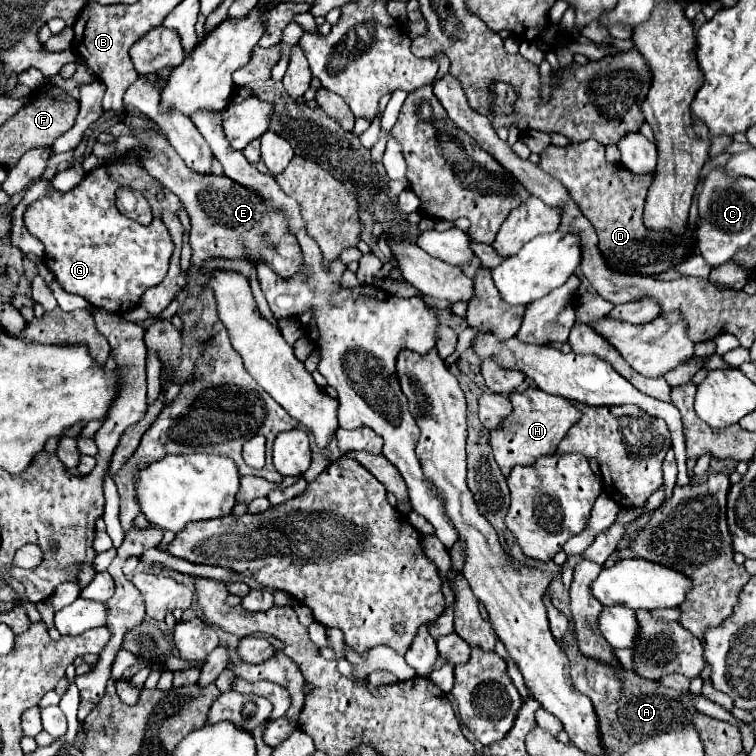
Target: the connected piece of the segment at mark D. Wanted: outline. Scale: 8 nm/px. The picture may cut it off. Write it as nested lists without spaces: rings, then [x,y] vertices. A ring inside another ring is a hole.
[[[586,140],[580,144],[568,144],[568,146],[548,146],[544,150],[544,158],[540,160],[540,166],[544,172],[560,180],[572,200],[578,204],[582,214],[592,222],[600,244],[598,248],[602,250],[606,262],[610,268],[626,274],[660,274],[666,272],[668,268],[674,268],[682,258],[684,252],[688,252],[690,242],[688,238],[694,236],[690,228],[686,234],[676,236],[670,232],[650,232],[642,224],[642,210],[644,210],[644,200],[648,186],[652,182],[652,174],[632,174],[630,170],[622,166],[612,166],[606,164],[604,158],[604,146]]]

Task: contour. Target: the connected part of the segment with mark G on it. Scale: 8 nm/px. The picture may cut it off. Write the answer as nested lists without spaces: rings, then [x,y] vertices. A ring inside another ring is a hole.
[[[124,156],[118,162],[106,162],[88,172],[86,178],[68,192],[48,188],[40,200],[26,208],[24,224],[30,234],[44,242],[44,264],[56,274],[66,292],[78,294],[98,308],[122,314],[136,308],[140,296],[150,286],[160,284],[168,272],[174,242],[162,222],[164,210],[178,214],[178,210],[184,210],[184,204],[142,168],[138,156]],[[120,186],[134,188],[148,200],[154,214],[150,226],[140,226],[118,212],[114,194]],[[158,192],[166,196],[162,202],[156,200]]]

